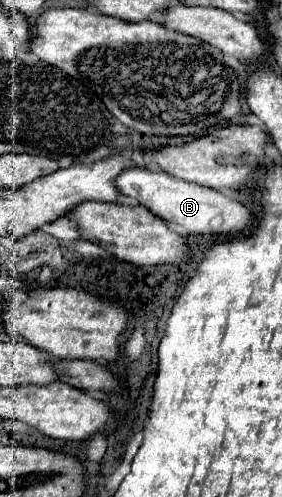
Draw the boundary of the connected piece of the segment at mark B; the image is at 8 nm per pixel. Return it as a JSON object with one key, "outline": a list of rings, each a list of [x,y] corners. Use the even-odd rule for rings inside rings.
{"outline":[[[133,166],[125,170],[117,178],[115,184],[125,196],[137,200],[141,206],[149,208],[155,216],[181,228],[187,234],[229,236],[229,234],[239,234],[253,224],[253,214],[241,202],[231,200],[217,190],[191,184],[191,182],[183,182],[179,178],[171,178],[169,174],[163,174],[163,172],[151,172],[147,168]]]}

